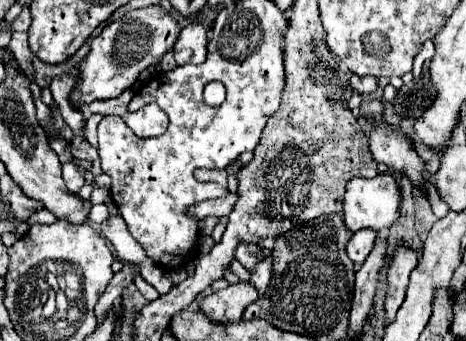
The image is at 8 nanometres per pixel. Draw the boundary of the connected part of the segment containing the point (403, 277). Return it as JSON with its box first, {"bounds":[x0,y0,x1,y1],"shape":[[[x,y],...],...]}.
{"bounds":[384,243,418,325],"shape":[[[396,243],[396,249],[392,253],[388,273],[386,273],[388,289],[384,299],[384,325],[394,321],[396,311],[400,309],[406,295],[408,277],[416,265],[418,265],[418,253],[410,249],[406,243]]]}

